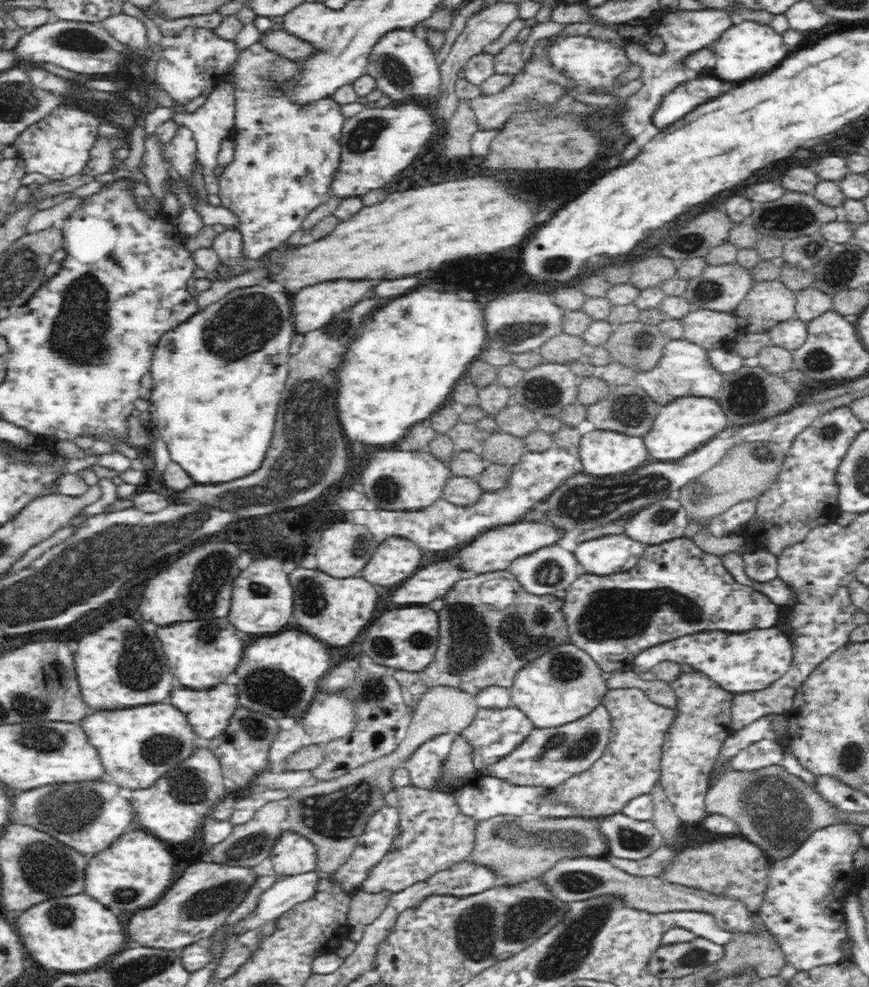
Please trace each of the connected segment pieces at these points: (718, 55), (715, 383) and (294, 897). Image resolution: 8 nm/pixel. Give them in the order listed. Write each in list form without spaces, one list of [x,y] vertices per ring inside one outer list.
[[[755,21],[733,24],[712,46],[716,66],[713,70],[718,74],[718,78],[728,80],[728,82],[744,82],[744,80],[762,76],[760,72],[770,72],[788,56],[788,48],[786,48],[782,36],[777,34],[769,25]]]
[[[671,339],[663,348],[658,364],[649,371],[638,372],[633,383],[644,389],[659,405],[667,405],[680,397],[716,399],[724,382],[724,372],[716,370],[709,361],[708,350],[684,339]]]
[[[320,870],[279,878],[278,883],[261,894],[253,915],[240,921],[236,931],[258,929],[264,923],[281,917],[295,904],[311,899],[316,894],[320,879],[324,879]]]

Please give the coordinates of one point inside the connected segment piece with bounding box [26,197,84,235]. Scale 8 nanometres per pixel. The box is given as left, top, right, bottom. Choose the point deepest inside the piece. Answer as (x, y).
(53, 216)

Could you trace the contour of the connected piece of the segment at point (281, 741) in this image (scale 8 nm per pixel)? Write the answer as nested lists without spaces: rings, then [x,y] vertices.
[[[292,717],[279,718],[280,727],[276,740],[269,750],[269,762],[278,762],[287,766],[287,758],[302,747],[312,745],[310,736],[305,731],[303,723]]]

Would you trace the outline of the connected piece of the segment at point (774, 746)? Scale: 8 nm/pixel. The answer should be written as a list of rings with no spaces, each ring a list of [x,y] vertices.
[[[769,737],[764,741],[753,742],[736,753],[730,762],[730,769],[746,772],[760,770],[772,764],[782,764],[782,747]]]

